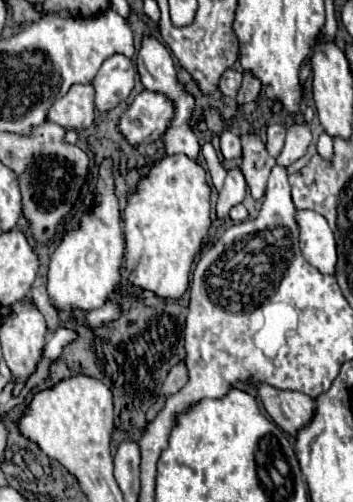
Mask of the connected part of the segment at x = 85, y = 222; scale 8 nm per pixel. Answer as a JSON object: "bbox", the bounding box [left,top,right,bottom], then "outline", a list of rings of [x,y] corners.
{"bbox":[47,159,123,309],"outline":[[[103,159],[99,165],[99,177],[105,187],[101,201],[97,201],[89,213],[81,215],[79,227],[65,231],[49,263],[47,291],[57,309],[99,309],[107,297],[121,283],[121,257],[123,257],[123,229],[119,217],[119,199],[115,195],[115,181],[111,159]]]}

